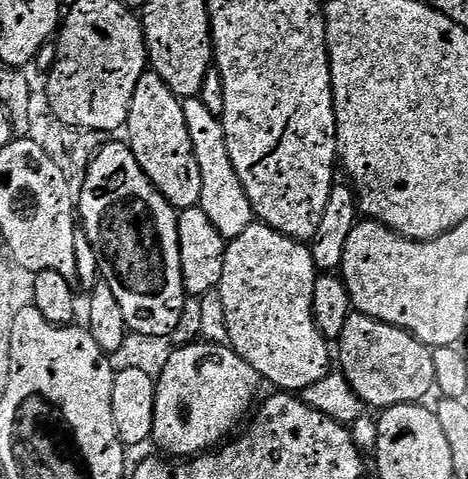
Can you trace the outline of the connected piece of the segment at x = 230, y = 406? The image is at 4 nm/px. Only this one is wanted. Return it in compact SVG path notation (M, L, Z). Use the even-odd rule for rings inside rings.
M220 344L220 366L216 366L216 362L209 360L196 363L192 359L187 359L184 365L190 370L194 369L193 378L188 378L184 382L187 392L184 416L187 422L156 420L151 435L155 443L165 451L167 449L174 453L170 454L178 458L194 457L217 447L245 414L258 386L262 384L262 379L254 370L254 366L250 366L230 346L222 344ZM218 368L220 368L220 374L216 372Z

